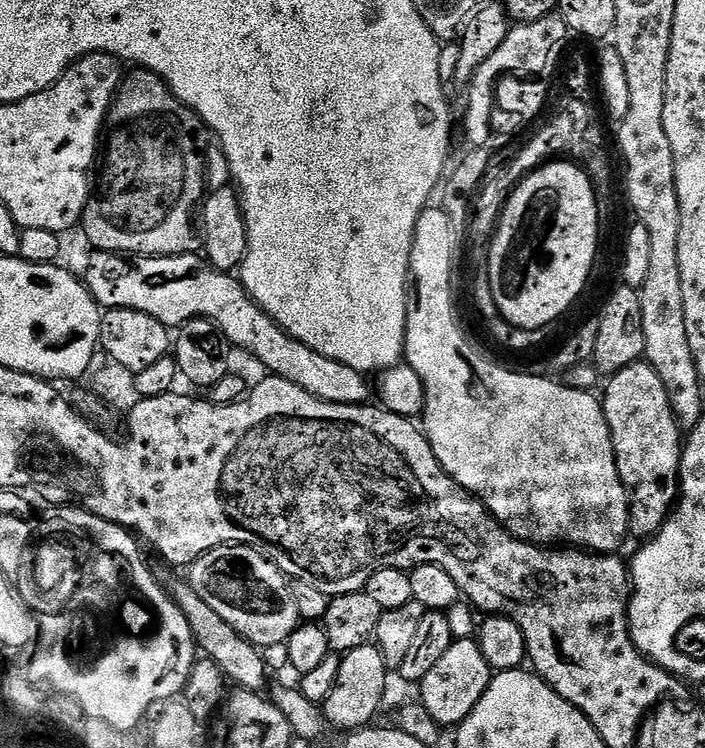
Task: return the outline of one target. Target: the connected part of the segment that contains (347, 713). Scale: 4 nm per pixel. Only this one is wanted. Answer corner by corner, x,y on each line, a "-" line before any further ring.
369,642
354,650
343,653
336,685
325,698
322,715
329,725
343,730
366,728
373,723
376,711
384,700
384,687
388,684
390,669
382,658
380,649
375,643

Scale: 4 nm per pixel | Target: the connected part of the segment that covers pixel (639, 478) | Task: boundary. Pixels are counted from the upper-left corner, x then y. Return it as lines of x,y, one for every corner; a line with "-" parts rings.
647,362
626,366
609,380
612,381
604,388
602,403
604,417
610,426
618,474
628,494
628,530
633,537
636,535
640,536
639,538
651,538
667,520
668,513
672,511
678,496
682,432
672,414
672,407
668,401
666,388
662,386
662,380

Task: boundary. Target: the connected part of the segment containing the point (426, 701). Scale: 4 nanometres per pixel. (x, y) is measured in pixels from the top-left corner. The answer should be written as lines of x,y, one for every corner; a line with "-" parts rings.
453,639
442,658
419,682
419,703
424,705
424,709
430,714
435,724
459,726
474,710
474,706
482,698
484,691
488,689
488,683
492,681
493,675
493,668
483,656
479,643
475,639

